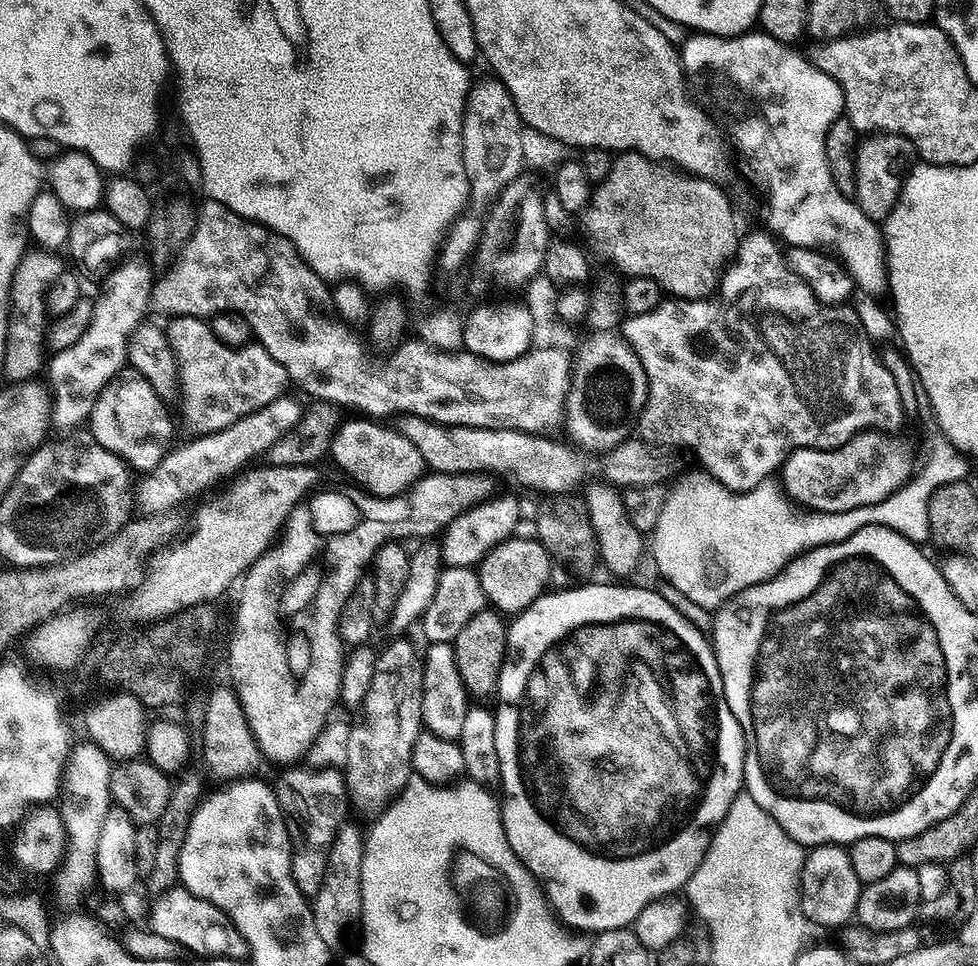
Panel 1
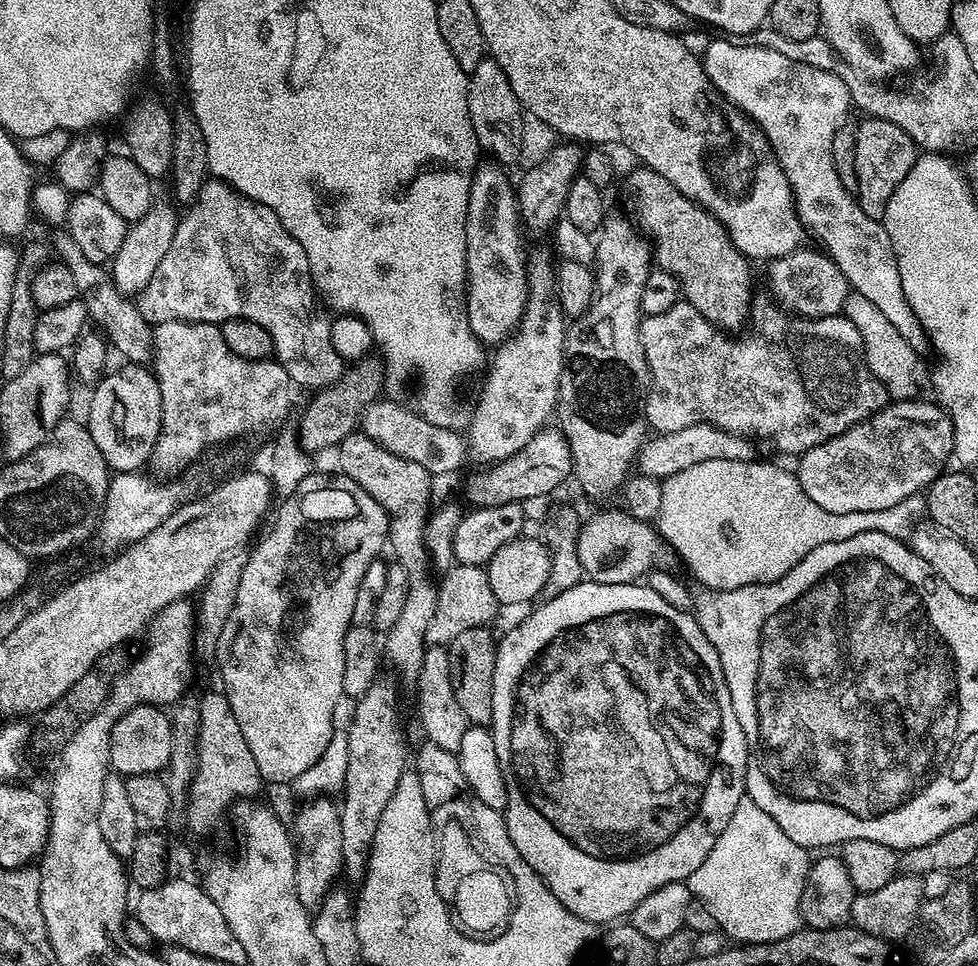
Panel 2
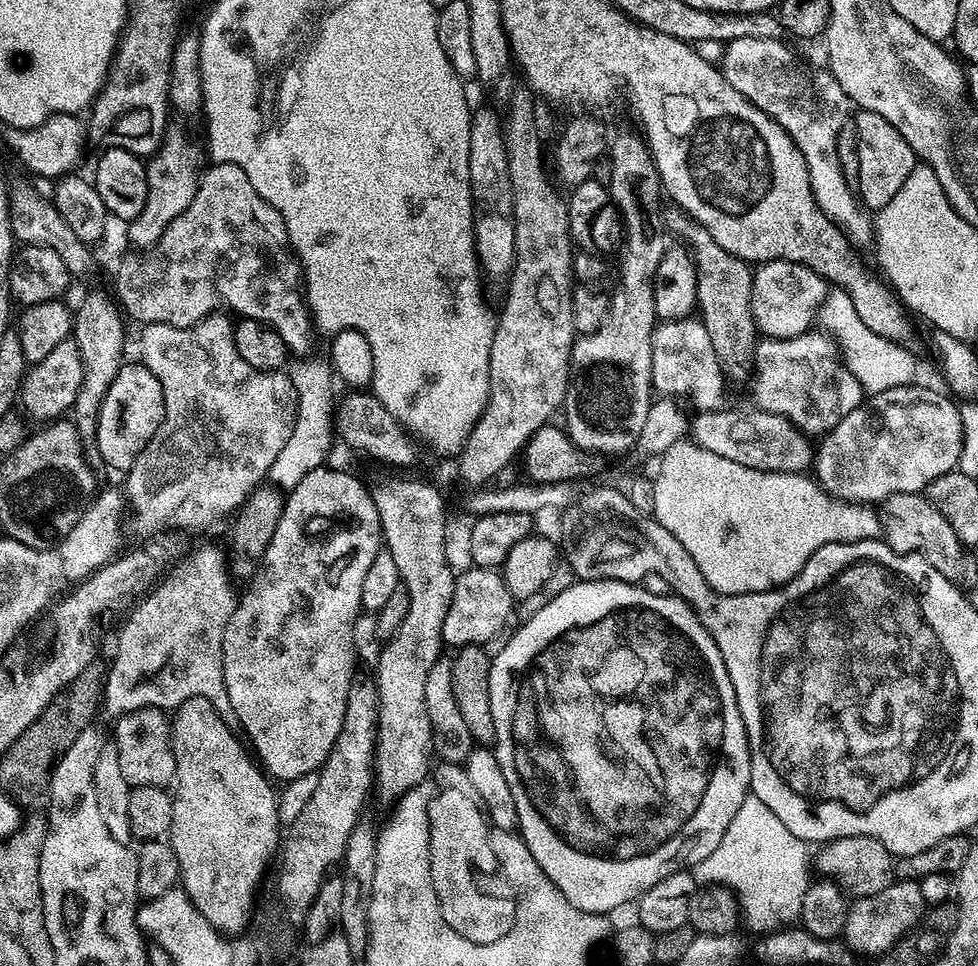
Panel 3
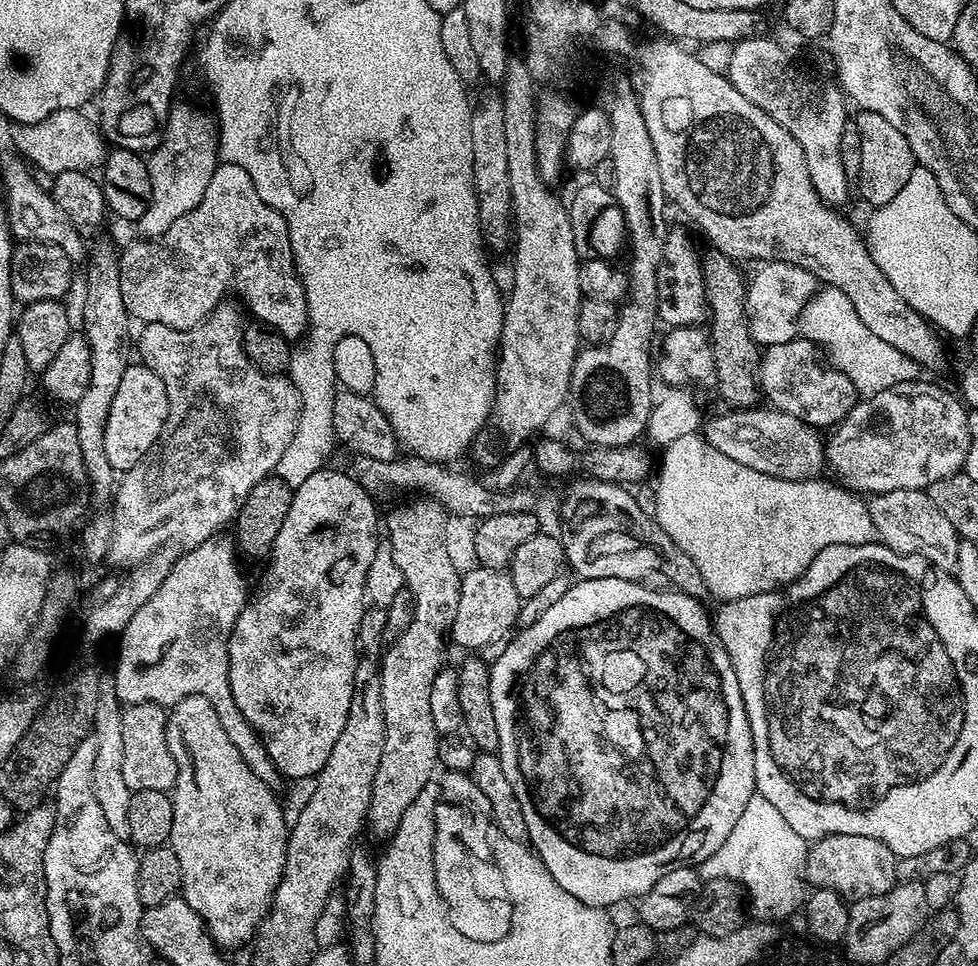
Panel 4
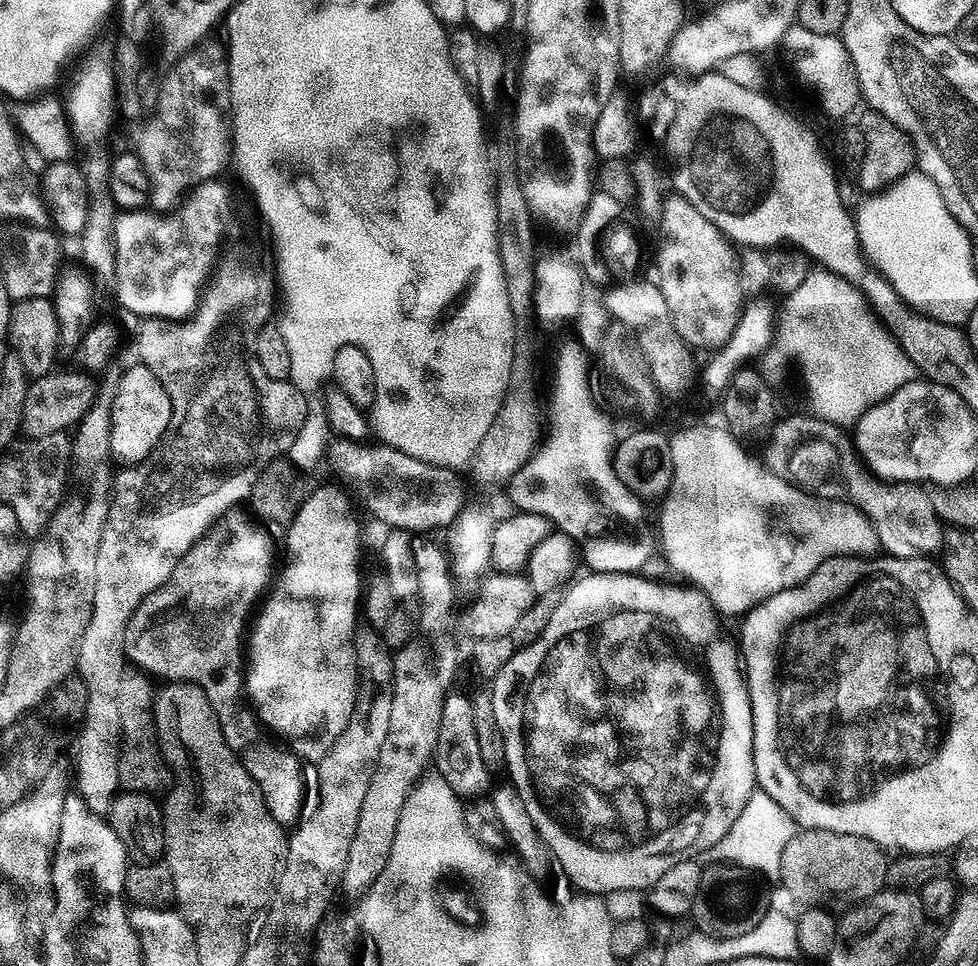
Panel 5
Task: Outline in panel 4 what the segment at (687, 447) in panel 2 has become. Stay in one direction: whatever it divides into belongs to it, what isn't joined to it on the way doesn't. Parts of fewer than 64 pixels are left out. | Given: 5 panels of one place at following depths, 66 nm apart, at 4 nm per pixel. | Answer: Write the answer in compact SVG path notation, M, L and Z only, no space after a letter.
M771 406L721 413L703 425L702 435L714 450L722 450L726 458L734 458L734 462L742 462L742 466L750 466L762 474L783 480L814 480L823 473L820 471L825 471L825 437L806 422Z

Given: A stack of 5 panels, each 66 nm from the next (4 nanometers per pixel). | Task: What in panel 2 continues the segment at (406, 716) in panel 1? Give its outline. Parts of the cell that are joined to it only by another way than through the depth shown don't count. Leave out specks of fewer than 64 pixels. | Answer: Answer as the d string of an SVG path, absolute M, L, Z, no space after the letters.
M384 678L377 679L375 684L366 690L364 696L355 701L354 714L348 724L348 766L345 773L342 794L343 802L340 802L340 829L342 830L341 865L342 872L354 884L361 883L368 870L368 859L372 853L374 836L377 834L378 824L381 822L382 813L386 805L394 796L398 782L401 781L407 766L406 765L406 744L404 736L397 722L398 716L393 703L396 700L396 692L384 681Z

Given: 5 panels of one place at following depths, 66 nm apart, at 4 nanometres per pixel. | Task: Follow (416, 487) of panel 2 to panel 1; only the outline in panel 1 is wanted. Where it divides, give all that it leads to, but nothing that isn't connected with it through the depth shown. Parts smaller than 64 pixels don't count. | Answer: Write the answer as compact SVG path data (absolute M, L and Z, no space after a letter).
M372 418L345 419L337 428L330 449L333 460L357 488L363 488L372 496L401 496L407 492L421 476L425 475L426 465L422 454L393 427L383 428L383 423Z

